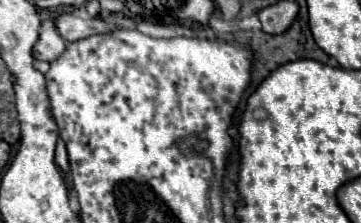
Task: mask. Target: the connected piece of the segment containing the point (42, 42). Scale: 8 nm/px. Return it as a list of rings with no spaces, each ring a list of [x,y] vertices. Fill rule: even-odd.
[[[48,19],[48,21],[42,23],[40,39],[38,39],[36,47],[34,47],[34,57],[52,63],[58,55],[64,53],[66,45],[68,45],[68,43],[60,37],[60,33],[58,33],[58,29],[56,29],[56,23],[54,23],[52,19]]]

